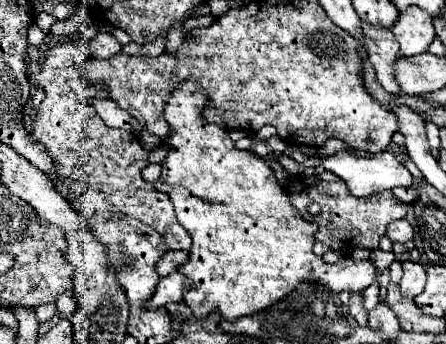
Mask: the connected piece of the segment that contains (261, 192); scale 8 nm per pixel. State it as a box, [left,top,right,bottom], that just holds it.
[155,81,375,321]

